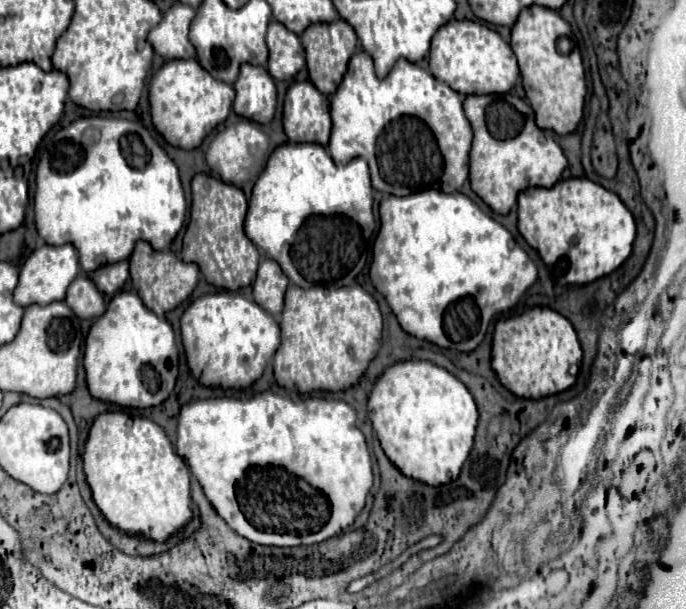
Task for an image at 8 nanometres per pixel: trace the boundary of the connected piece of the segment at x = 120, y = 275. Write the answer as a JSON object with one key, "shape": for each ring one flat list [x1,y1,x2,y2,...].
{"shape":[[123,260,123,262,117,262,117,264,107,264,105,268,99,268,97,272,89,274,89,278,97,284,97,288,103,294,113,296,123,288,123,284,129,278,129,262]]}

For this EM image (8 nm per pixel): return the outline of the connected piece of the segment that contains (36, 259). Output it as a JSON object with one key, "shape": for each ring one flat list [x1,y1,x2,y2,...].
{"shape":[[45,244,37,248,23,264,13,302,25,308,29,304,51,304,57,300,65,300,65,292,77,274,79,274,79,258,77,258,77,250,71,244,63,244,63,246]]}

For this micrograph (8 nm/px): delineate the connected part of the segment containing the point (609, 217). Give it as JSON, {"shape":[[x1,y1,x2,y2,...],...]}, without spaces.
{"shape":[[569,178,561,180,551,188,527,188,519,194,519,232,531,248,539,252,551,278,557,284,591,284,597,278,603,278,617,270,631,254,635,240,635,220,627,206,615,192,605,190,603,186,587,178]]}

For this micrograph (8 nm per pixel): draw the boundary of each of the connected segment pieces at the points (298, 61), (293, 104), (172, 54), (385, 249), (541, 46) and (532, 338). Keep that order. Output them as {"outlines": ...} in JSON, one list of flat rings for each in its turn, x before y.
{"outlines":[[[271,22,267,30,269,64,267,70,275,80,291,80,305,66,305,50,297,34,289,32,281,22]],[[307,80,295,82,285,96,283,126,291,142,315,142,329,144,331,116,329,98]],[[173,4,163,20,149,30,147,40,153,44,155,52,165,60,173,58,195,58,195,48,189,40,189,26,193,22,195,10,187,4]],[[417,192,405,198,387,196,379,204,379,216,381,228,373,246,371,282,385,296,401,328,411,336,441,348,471,352,481,344,495,314,511,310,537,280,535,264,513,240,511,232,461,192]],[[541,6,525,8,517,24,511,28,511,48,519,62,523,90,535,112,535,122,539,128,553,130,559,136,577,130,587,94,583,58,577,50,571,50,567,56,557,50,557,40,563,36,571,36,571,26,559,16,559,12]],[[531,308,521,316,499,320,495,326,491,366,499,382,519,398,539,400,571,388,575,376,569,374,569,366,581,364,581,356,571,322,551,308]]]}

